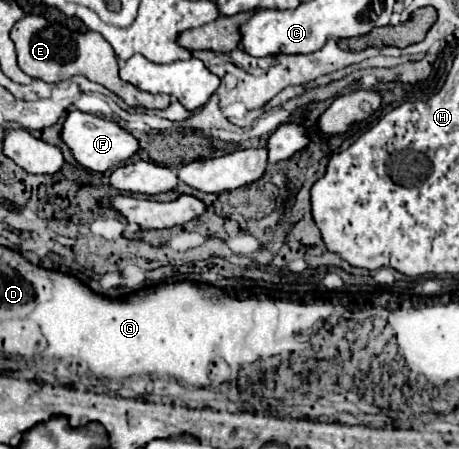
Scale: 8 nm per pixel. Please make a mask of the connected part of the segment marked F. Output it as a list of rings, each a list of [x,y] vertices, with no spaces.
[[[80,110],[68,112],[68,116],[62,124],[62,130],[60,130],[60,138],[70,148],[74,160],[80,166],[94,170],[94,172],[106,172],[110,168],[118,166],[120,162],[128,160],[138,150],[136,138],[130,132],[122,130],[116,122],[106,120],[106,118],[98,118],[94,114],[86,114]]]

